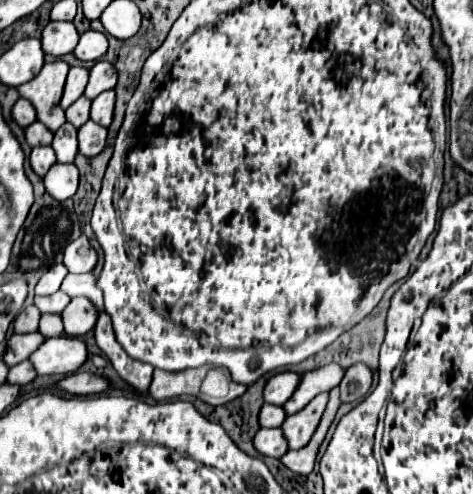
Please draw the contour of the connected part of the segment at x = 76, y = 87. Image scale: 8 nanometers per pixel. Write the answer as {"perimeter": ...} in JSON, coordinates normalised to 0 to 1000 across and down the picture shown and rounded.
{"perimeter":[[[148,136],[144,160],[140,160],[140,172],[135,172],[135,188],[131,188],[131,200],[127,200],[127,217],[144,221],[178,188],[182,168],[186,168],[186,140]]]}

